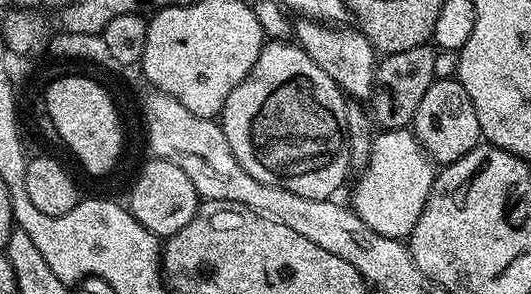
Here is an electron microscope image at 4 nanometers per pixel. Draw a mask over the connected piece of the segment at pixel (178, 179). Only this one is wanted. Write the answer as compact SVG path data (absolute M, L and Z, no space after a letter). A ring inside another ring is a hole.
M149 158L141 168L133 189L129 192L127 207L130 214L138 220L147 230L151 230L158 238L168 238L175 235L191 218L195 218L199 207L199 197L195 186L191 186L191 178L166 160Z

